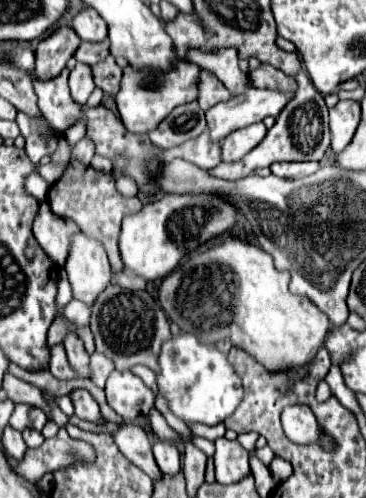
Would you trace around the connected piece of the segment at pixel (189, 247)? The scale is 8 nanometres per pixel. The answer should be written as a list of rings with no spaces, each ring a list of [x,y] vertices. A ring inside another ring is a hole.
[[[162,196],[160,200],[146,204],[140,212],[130,214],[122,220],[120,256],[124,262],[124,270],[144,278],[146,282],[162,280],[176,268],[186,252],[192,252],[198,244],[230,230],[238,218],[240,214],[234,212],[234,206],[218,196]]]

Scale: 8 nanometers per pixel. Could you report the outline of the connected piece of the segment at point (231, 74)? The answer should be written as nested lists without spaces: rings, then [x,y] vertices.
[[[190,50],[186,60],[198,64],[200,68],[210,70],[234,96],[242,94],[246,90],[248,76],[238,68],[236,50],[220,50],[216,54],[200,52],[200,50]]]

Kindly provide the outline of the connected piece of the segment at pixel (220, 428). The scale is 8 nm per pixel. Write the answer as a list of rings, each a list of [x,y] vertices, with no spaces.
[[[188,424],[190,430],[196,434],[196,436],[202,436],[202,438],[208,438],[208,440],[216,440],[216,438],[222,438],[226,428],[224,424],[218,424],[218,426],[194,426],[194,424]]]

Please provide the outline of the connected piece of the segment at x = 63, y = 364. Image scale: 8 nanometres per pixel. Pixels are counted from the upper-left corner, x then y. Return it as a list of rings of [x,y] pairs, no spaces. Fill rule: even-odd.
[[[58,344],[58,346],[54,346],[50,350],[50,368],[48,370],[60,382],[74,378],[74,370],[70,368],[70,362],[66,360],[66,352],[64,352],[64,346],[62,344]]]

